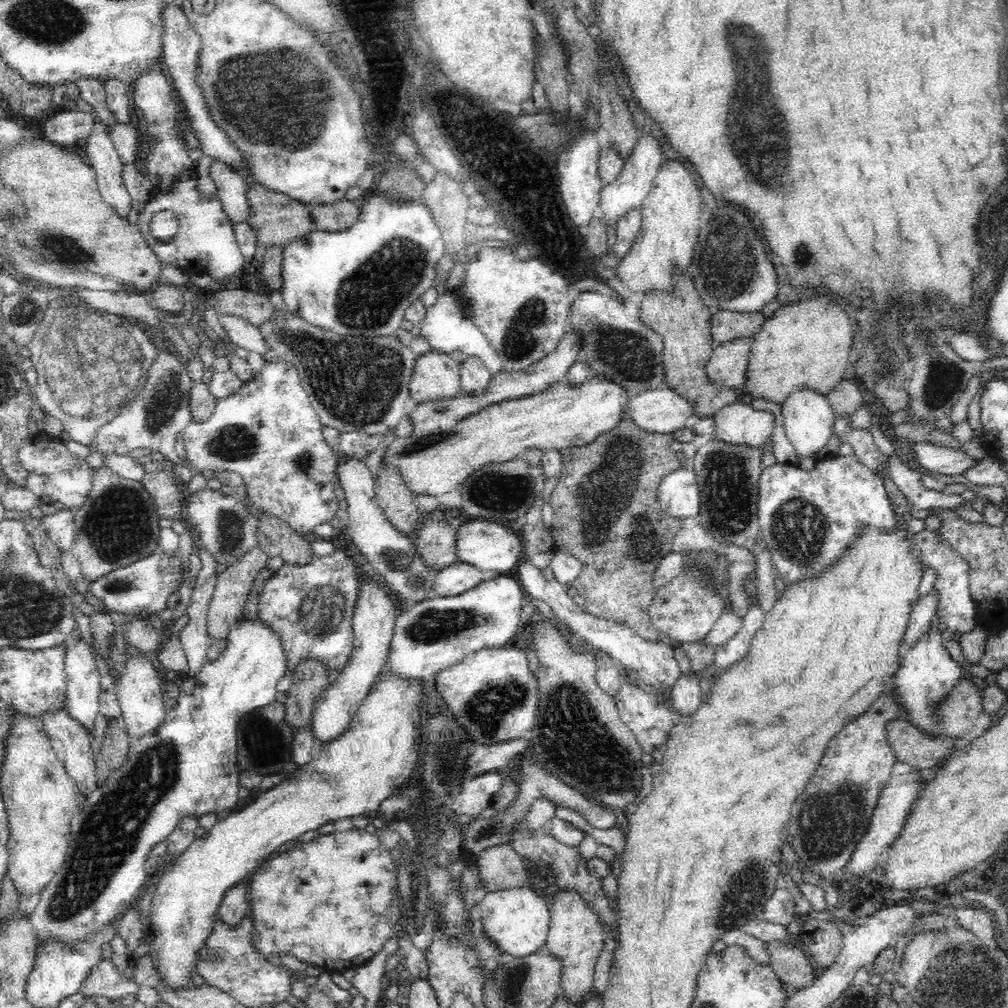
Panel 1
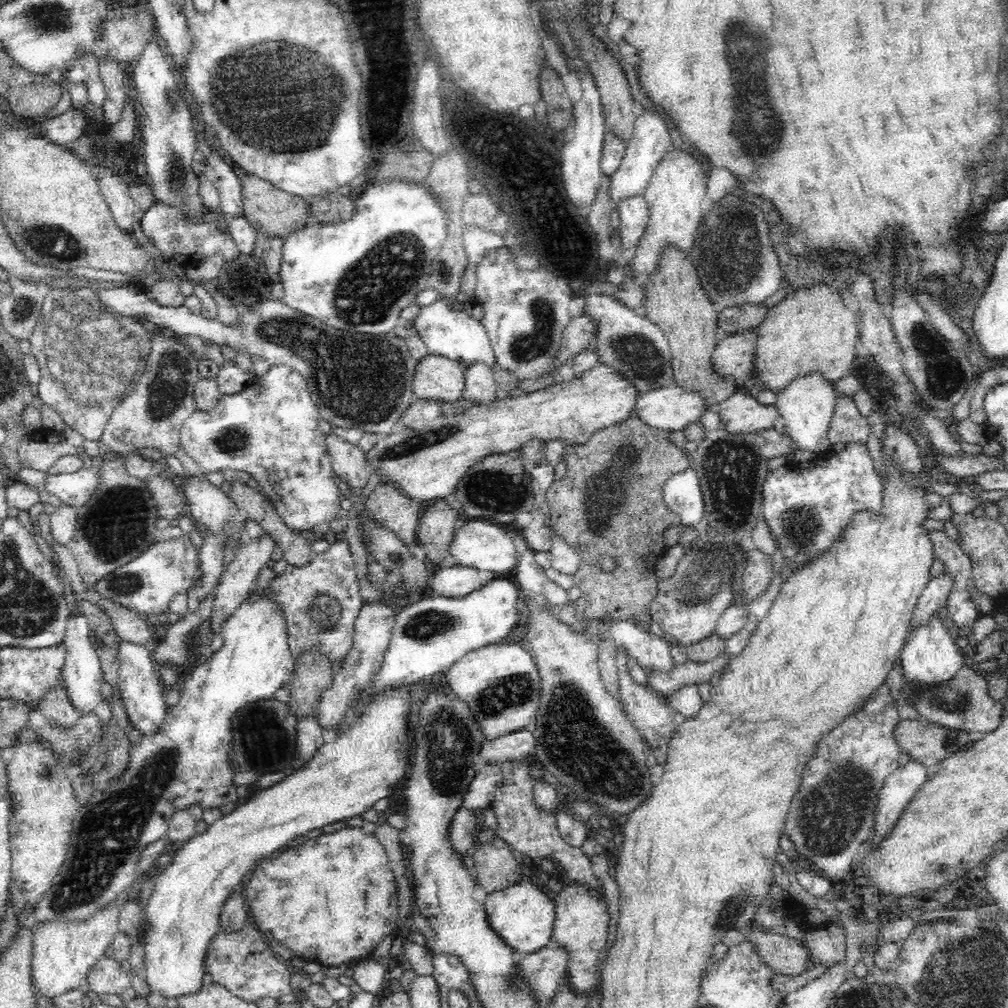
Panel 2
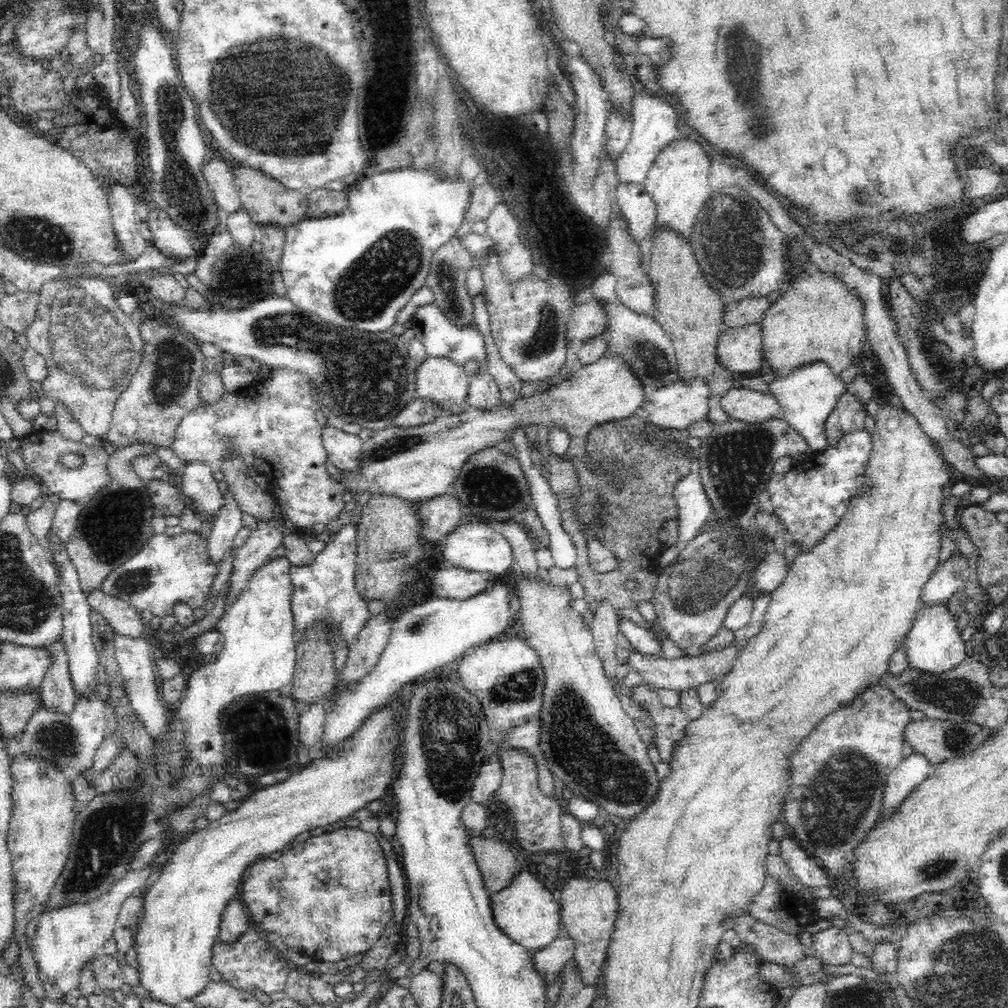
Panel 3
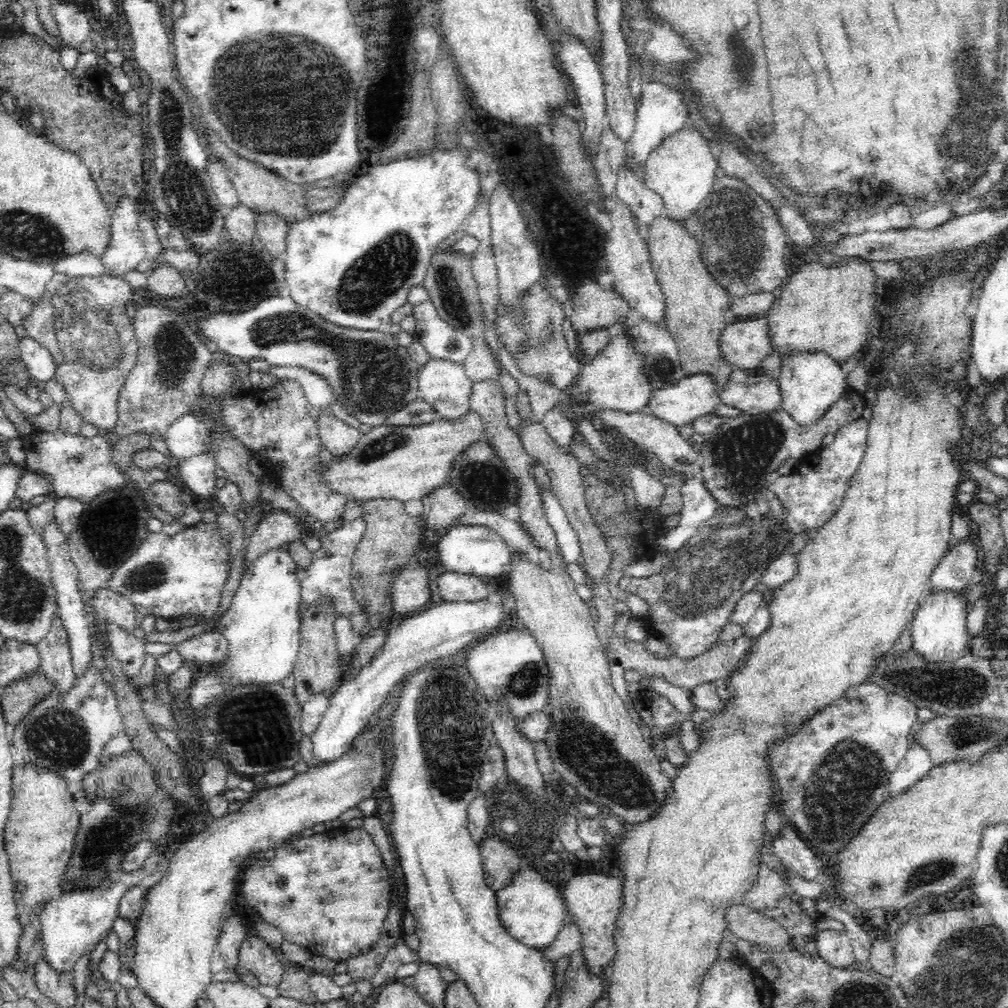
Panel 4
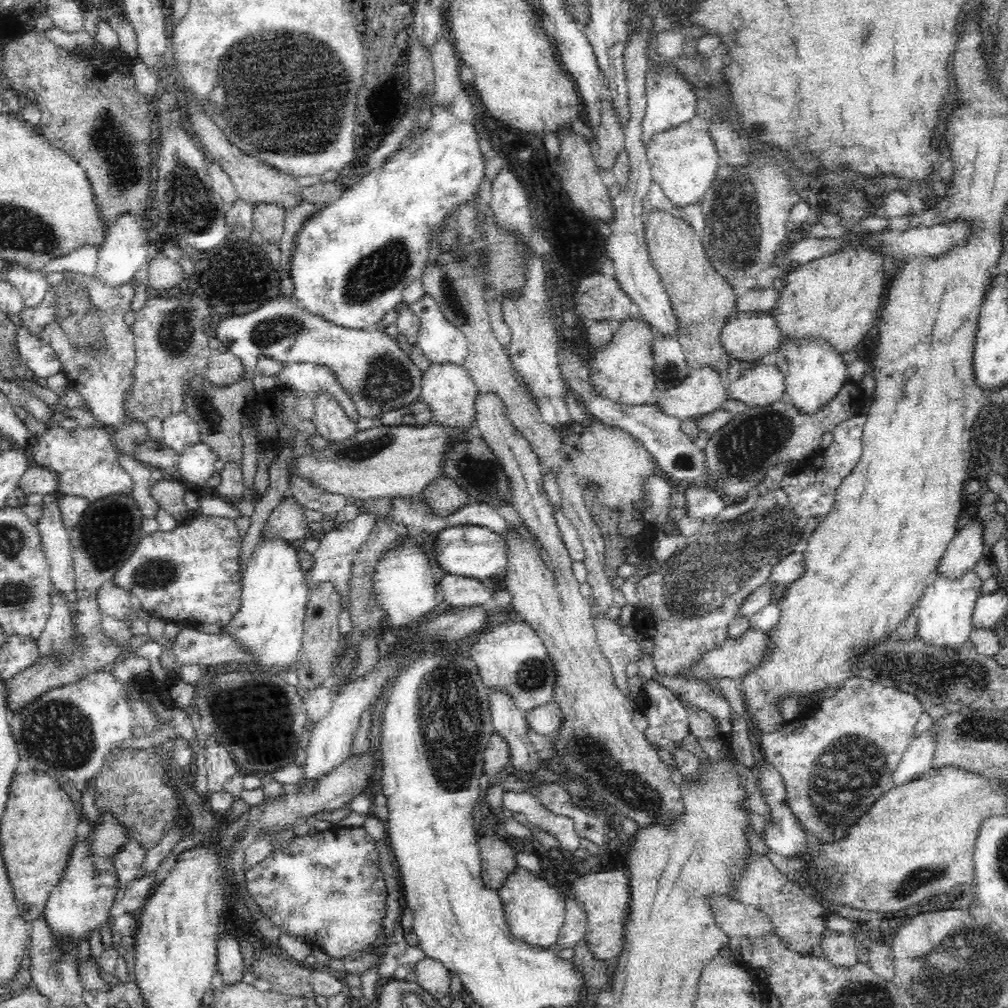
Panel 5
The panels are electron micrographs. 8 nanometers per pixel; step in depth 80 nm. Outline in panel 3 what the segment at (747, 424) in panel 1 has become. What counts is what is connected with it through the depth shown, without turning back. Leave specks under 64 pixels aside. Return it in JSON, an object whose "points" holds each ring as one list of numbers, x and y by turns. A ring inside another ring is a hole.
{"points":[[736,385,717,398,716,403,724,407,726,413,730,413,730,419,740,419,746,423,781,416,780,403,772,390,760,392]]}

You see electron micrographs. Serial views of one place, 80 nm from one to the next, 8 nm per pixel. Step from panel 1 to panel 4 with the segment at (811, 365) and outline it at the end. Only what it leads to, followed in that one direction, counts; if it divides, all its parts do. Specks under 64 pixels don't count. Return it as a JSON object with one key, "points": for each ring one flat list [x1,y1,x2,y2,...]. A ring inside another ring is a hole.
{"points":[[844,256,840,262,829,265,825,262,813,261,798,266,794,274,790,274,780,296,775,300,767,313,769,328,772,329,772,347,778,356,789,355,802,349,824,349,830,353,838,364,843,364,857,352,862,350,868,334,876,328,876,282,879,276,872,268,872,262,860,256]]}

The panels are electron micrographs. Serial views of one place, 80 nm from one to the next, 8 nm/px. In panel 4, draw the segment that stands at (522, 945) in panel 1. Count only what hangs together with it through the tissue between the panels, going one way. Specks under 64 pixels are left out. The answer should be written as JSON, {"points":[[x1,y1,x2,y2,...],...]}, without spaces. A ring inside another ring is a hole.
{"points":[[536,870,516,872,504,888,496,891,496,899,500,907,500,920,508,933,530,948,544,949,550,946,567,921,564,917,566,905,562,902,562,894]]}

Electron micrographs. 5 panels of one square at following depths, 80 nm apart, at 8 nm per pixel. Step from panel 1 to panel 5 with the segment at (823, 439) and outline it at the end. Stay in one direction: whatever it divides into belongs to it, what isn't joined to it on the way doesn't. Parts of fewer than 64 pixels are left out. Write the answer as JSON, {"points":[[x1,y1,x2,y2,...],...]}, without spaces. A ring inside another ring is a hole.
{"points":[[822,335,782,338,772,358,784,373,785,398,805,413,816,411,820,405,827,403,848,380,846,360,842,353,836,351]]}

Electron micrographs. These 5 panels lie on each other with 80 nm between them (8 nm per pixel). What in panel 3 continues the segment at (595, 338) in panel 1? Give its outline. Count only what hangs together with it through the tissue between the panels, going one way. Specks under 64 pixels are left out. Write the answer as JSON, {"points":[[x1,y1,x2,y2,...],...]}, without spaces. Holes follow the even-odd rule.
{"points":[[606,302,606,309,609,312,609,326,606,331,610,331,610,337,612,337,606,352,622,353,649,390,660,389,677,382,679,378,676,349,672,338,668,336,664,328,652,317,636,314,619,302]]}

